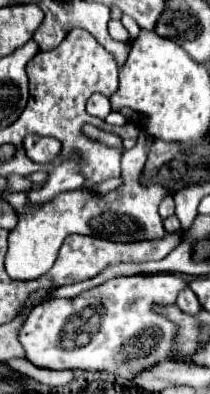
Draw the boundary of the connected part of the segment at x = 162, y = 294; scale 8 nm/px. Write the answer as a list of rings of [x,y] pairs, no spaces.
[[[155,274],[155,276],[121,276],[113,278],[93,290],[79,294],[79,298],[59,298],[53,302],[43,302],[33,308],[25,326],[21,328],[19,342],[27,352],[27,360],[37,368],[53,370],[105,370],[117,376],[127,378],[135,370],[145,370],[155,362],[165,360],[171,354],[175,326],[151,312],[151,304],[173,304],[177,292],[183,290],[185,280],[173,274]]]

